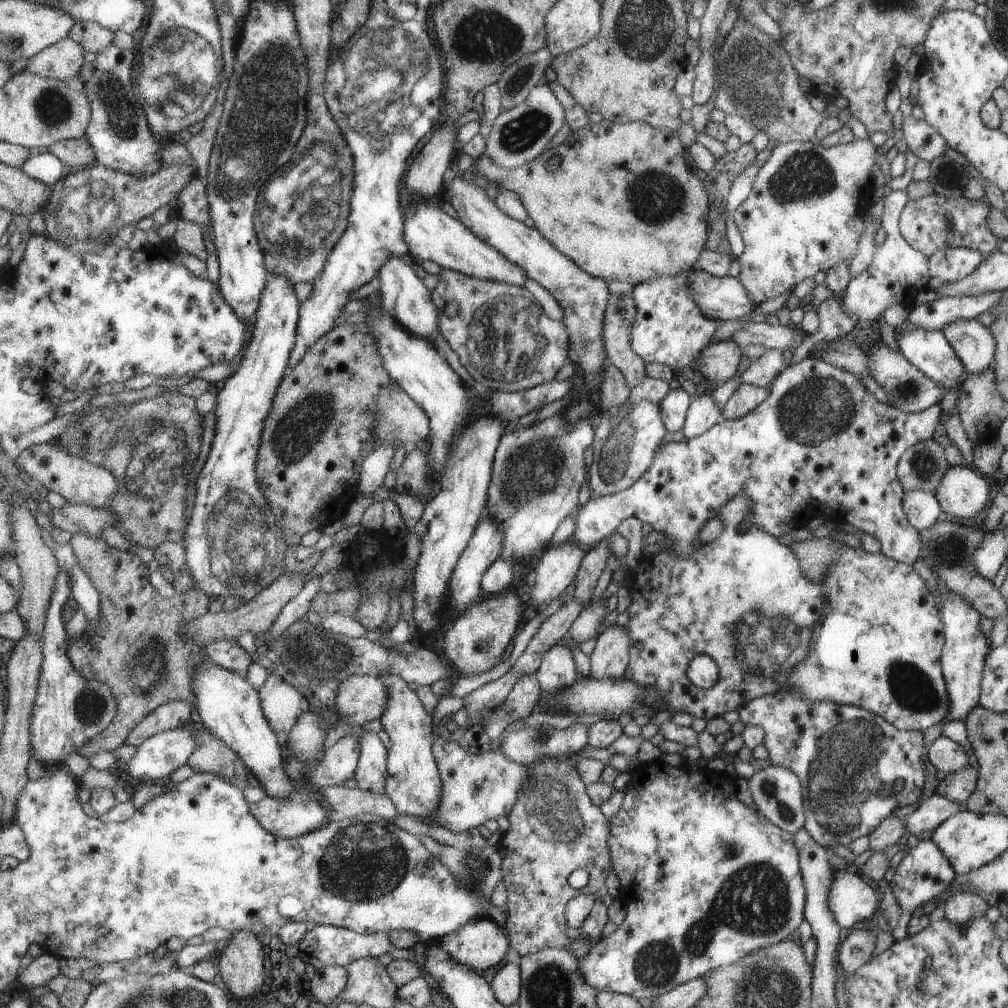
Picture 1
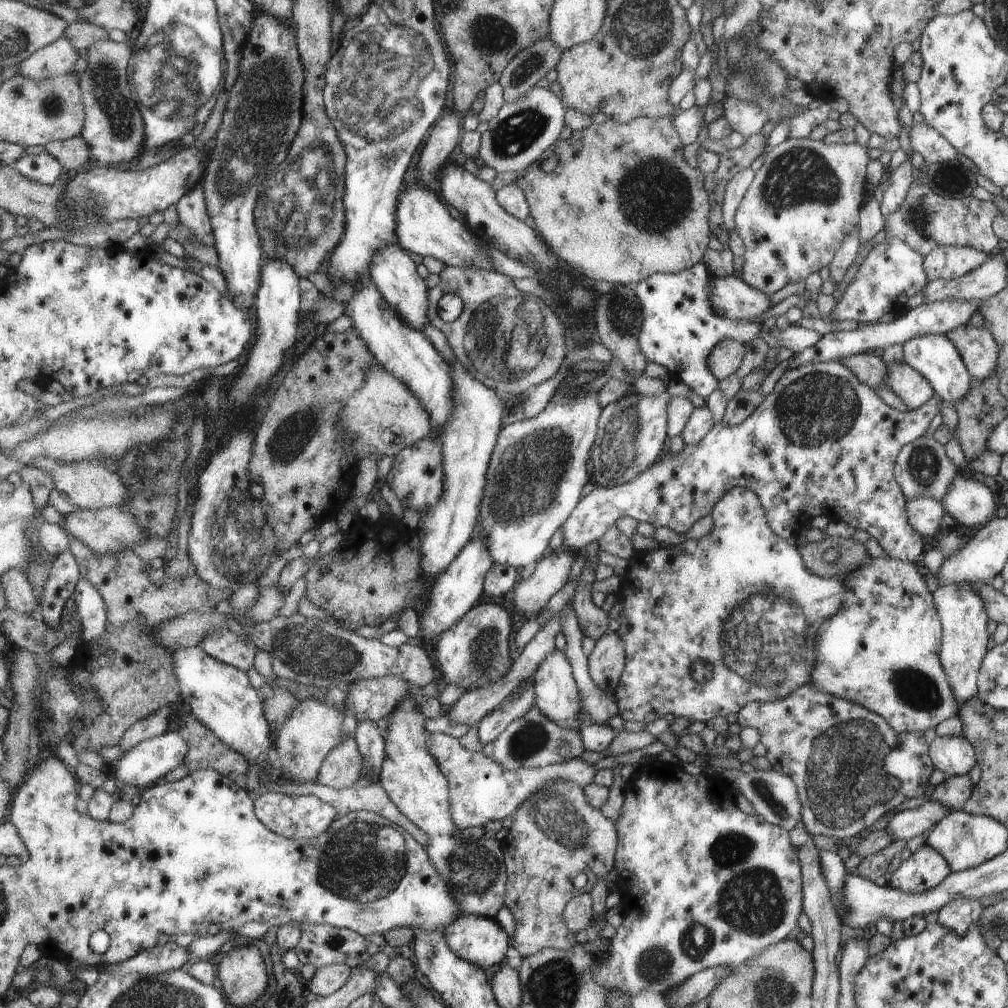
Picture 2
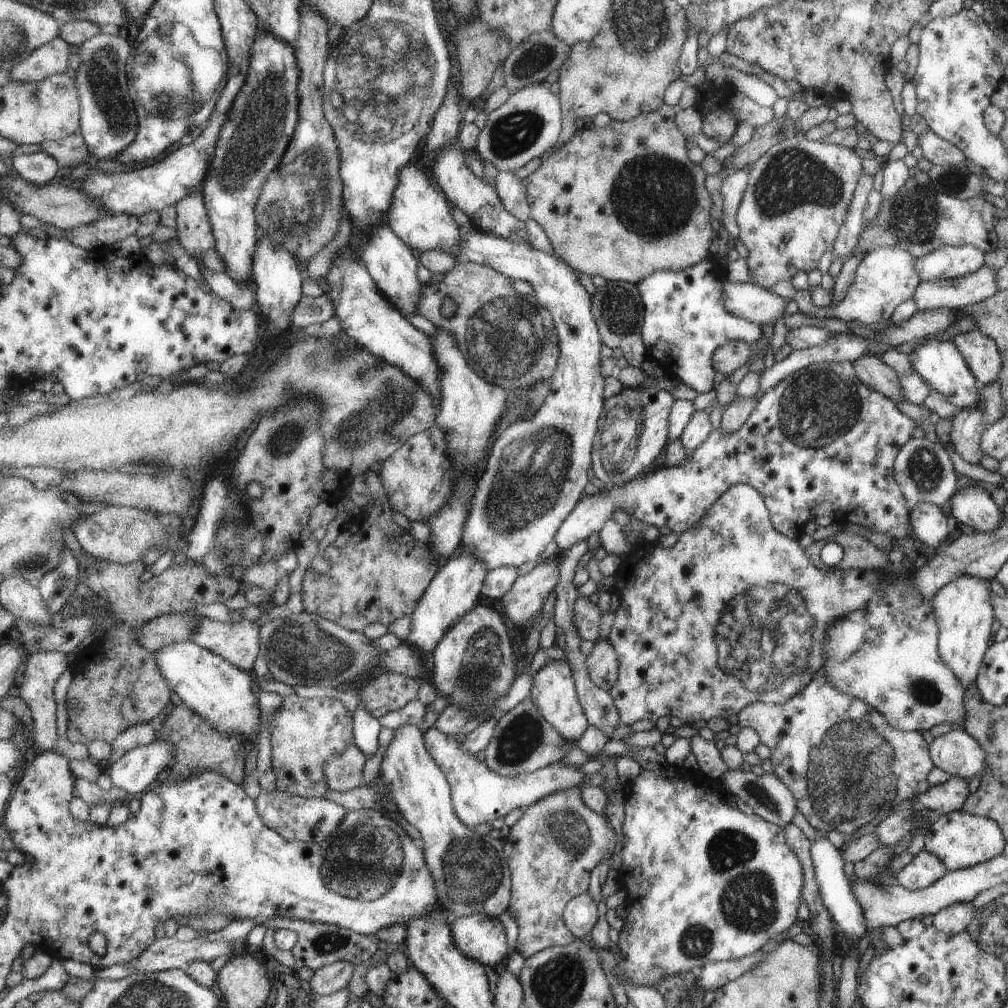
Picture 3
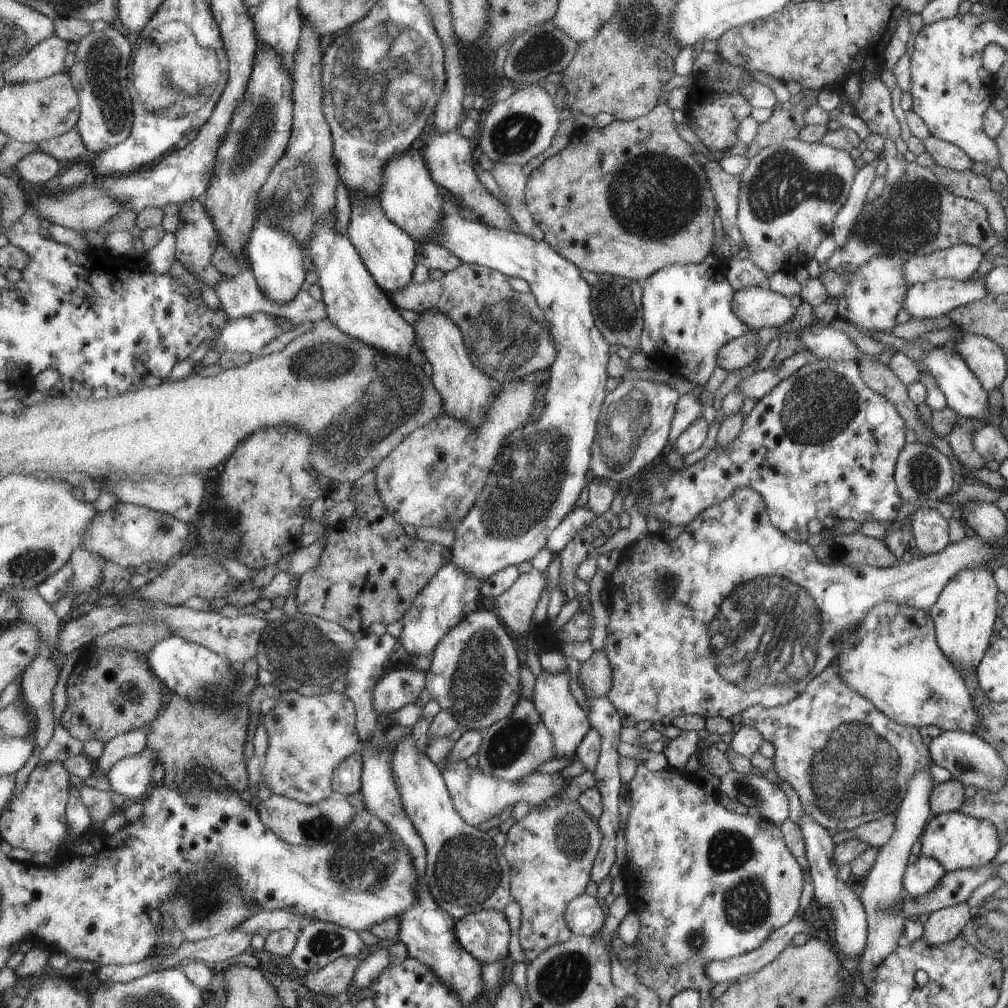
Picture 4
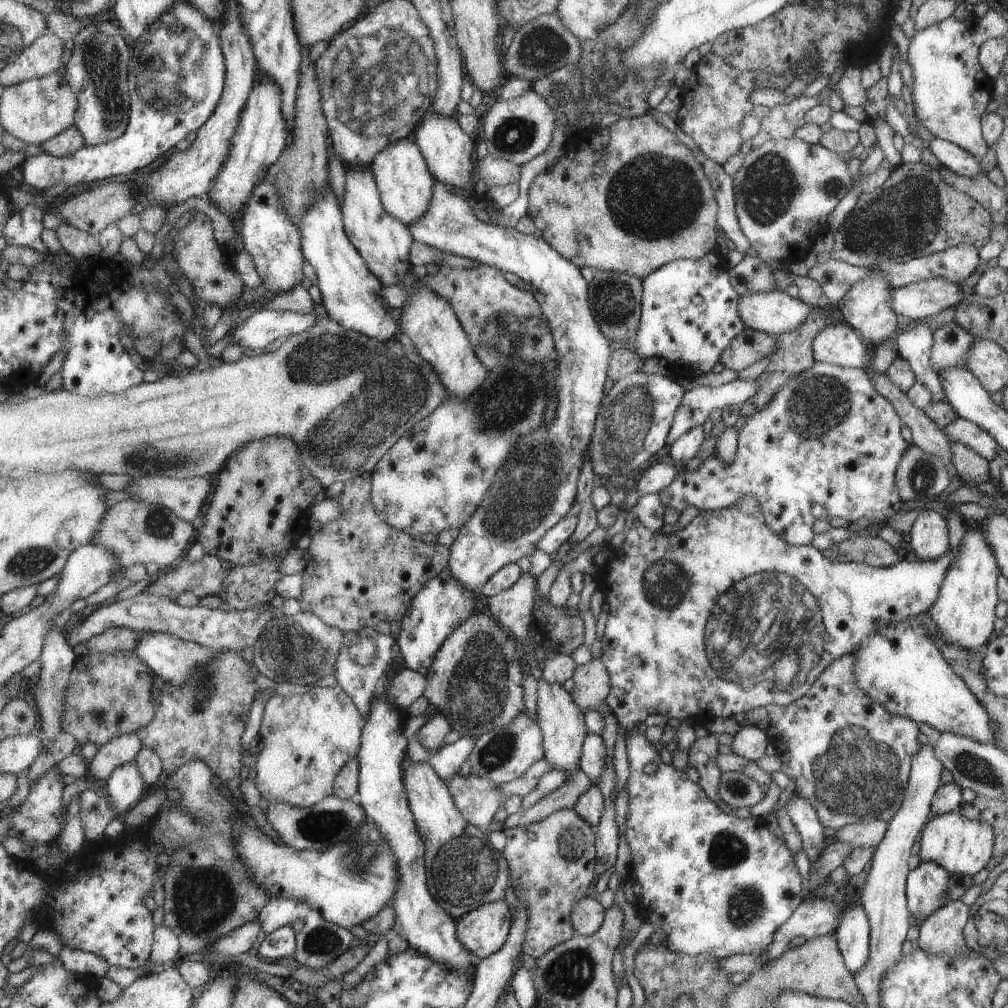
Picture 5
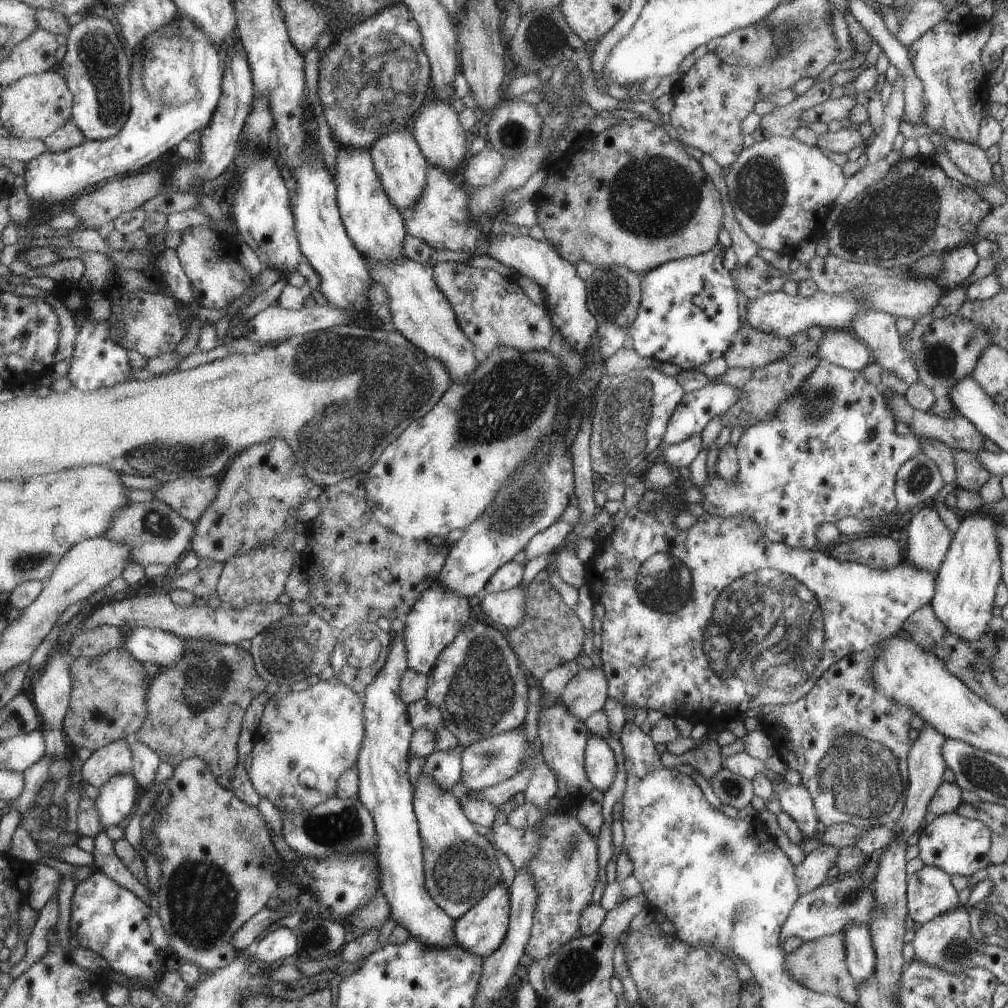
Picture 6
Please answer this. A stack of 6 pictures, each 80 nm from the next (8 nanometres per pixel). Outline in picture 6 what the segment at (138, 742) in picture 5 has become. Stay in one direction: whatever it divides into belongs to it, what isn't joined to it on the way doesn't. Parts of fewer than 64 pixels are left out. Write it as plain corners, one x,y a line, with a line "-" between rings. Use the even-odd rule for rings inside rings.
120,739
93,752
81,772
83,782
102,788
113,776
132,773
135,769
135,754
128,739

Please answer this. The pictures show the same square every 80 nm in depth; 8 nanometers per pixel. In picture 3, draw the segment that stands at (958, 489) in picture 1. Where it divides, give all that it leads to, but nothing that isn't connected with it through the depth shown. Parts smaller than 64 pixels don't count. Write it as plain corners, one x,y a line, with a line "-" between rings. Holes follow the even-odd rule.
980,485
958,490
950,498
947,511
957,522
984,533
998,530
1005,517
1002,508
996,505
994,496
990,496

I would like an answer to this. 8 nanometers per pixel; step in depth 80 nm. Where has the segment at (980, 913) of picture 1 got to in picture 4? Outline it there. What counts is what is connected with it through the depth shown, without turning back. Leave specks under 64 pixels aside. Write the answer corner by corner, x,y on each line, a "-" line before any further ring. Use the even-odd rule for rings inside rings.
960,902
931,913
922,926
924,940
930,946
954,941
961,935
964,926
975,917
974,912
967,902

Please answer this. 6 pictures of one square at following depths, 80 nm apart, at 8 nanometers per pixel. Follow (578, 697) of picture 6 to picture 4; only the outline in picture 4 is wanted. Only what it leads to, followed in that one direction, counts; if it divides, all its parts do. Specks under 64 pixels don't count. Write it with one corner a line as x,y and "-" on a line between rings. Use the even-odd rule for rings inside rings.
603,649
596,650
591,658
581,663
579,684
587,700
607,696
613,687
613,667

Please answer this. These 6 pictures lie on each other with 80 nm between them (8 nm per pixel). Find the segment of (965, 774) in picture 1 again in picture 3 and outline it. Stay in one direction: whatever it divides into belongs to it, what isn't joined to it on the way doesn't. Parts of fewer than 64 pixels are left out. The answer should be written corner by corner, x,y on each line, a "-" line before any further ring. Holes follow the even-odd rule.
952,777
948,782
921,793
920,799
919,807
926,810
945,814
961,811
969,799
968,782
964,778

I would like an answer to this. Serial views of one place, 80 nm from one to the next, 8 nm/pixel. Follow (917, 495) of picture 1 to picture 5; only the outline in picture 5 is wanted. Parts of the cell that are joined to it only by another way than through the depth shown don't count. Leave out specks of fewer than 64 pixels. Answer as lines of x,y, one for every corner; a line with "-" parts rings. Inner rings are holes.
920,507
910,530
910,544
920,560
933,561
946,553
948,543
947,519
933,509

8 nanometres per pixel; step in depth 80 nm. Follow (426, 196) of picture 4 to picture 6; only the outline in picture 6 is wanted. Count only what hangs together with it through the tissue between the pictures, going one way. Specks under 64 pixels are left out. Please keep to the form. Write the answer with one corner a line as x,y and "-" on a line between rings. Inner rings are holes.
412,127
402,128
395,133
382,137
373,146
371,153
374,157
375,170
378,170
382,177
384,186
399,211
413,209
425,192
427,186
427,158
422,156
417,139
414,138

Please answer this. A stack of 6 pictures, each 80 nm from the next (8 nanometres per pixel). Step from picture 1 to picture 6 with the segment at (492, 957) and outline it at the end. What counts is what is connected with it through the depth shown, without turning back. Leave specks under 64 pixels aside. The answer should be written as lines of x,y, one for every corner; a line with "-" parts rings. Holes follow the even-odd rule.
501,879
477,905
474,905
464,916
456,920
455,936
458,946
468,949
485,959
504,944
504,938
508,936
509,921
512,916
512,899
509,890

